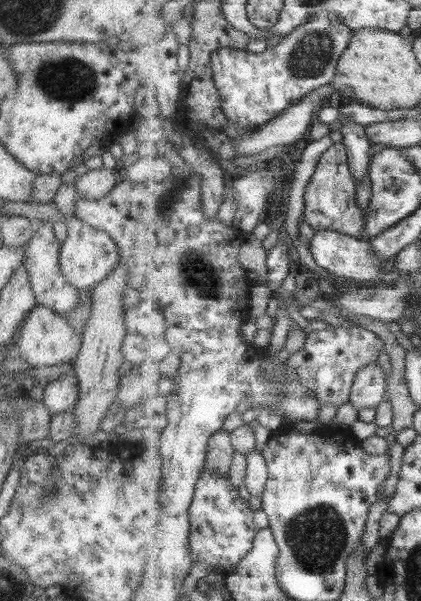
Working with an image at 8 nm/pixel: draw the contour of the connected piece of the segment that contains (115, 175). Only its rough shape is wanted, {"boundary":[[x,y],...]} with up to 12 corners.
{"boundary":[[104,167],[75,179],[76,198],[105,196],[120,177]]}

